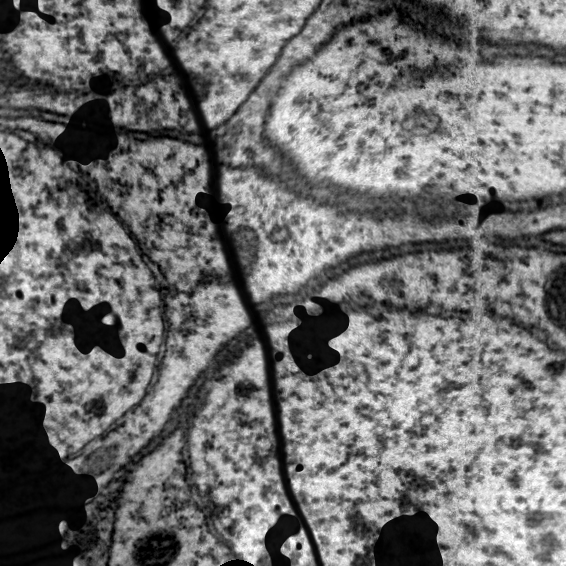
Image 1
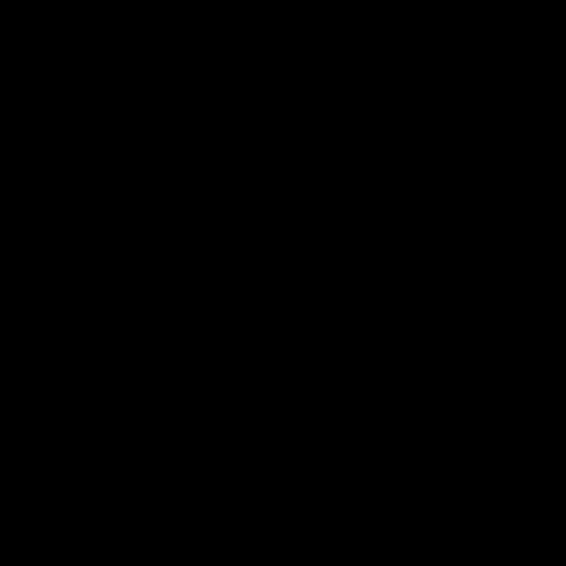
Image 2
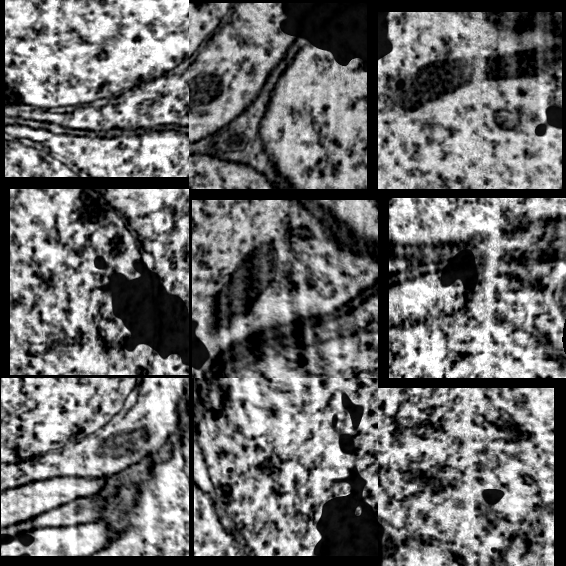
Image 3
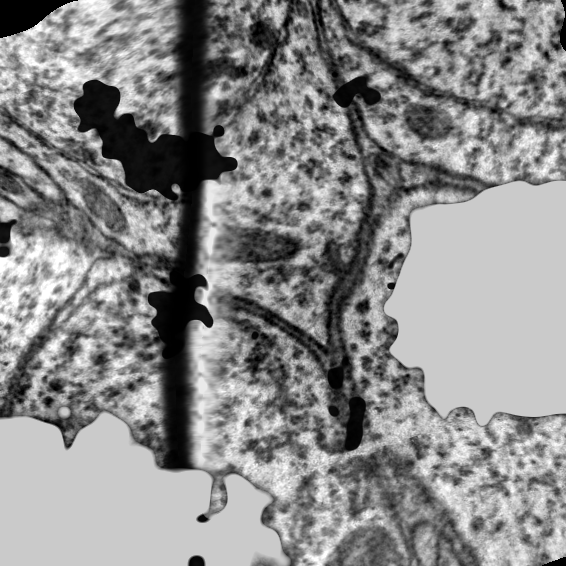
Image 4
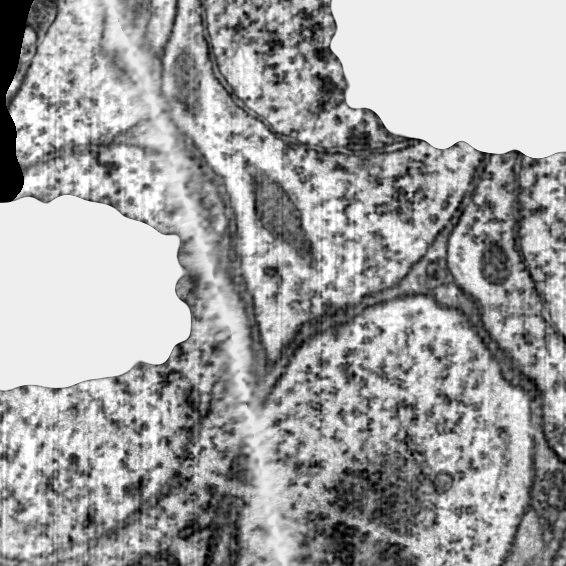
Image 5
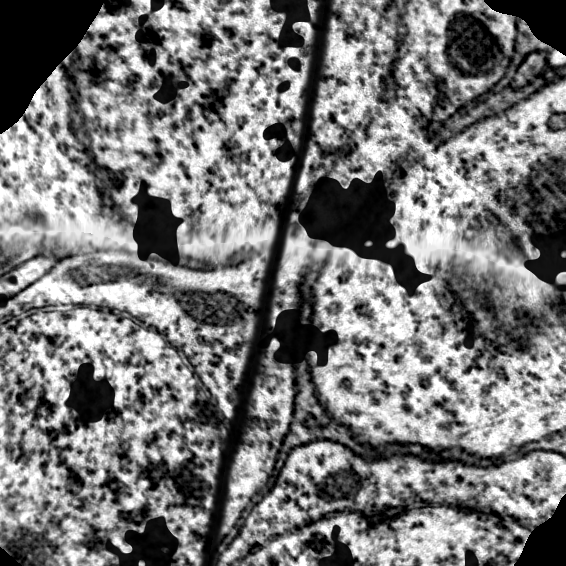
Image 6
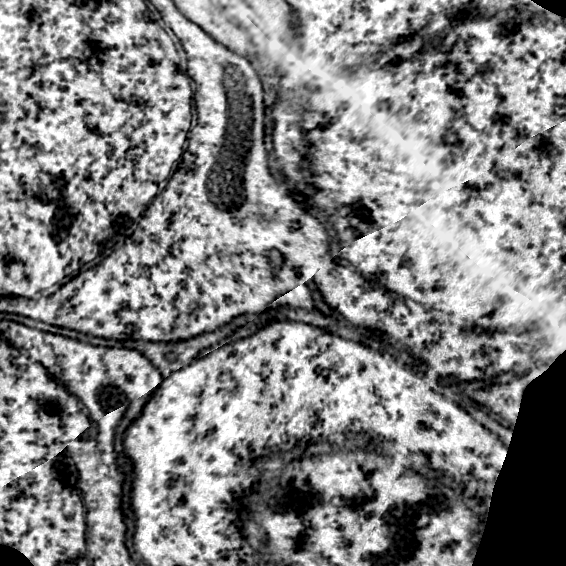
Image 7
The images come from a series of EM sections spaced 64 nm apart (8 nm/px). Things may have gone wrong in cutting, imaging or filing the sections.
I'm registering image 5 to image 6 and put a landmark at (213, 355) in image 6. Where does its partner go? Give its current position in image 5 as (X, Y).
(316, 175)

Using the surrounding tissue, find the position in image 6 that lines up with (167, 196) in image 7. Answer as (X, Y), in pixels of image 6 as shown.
(196, 358)

